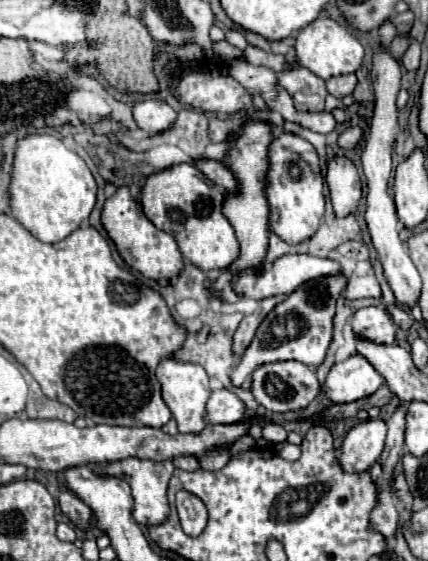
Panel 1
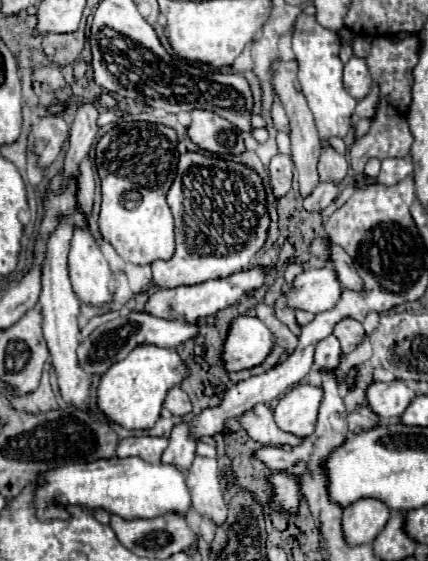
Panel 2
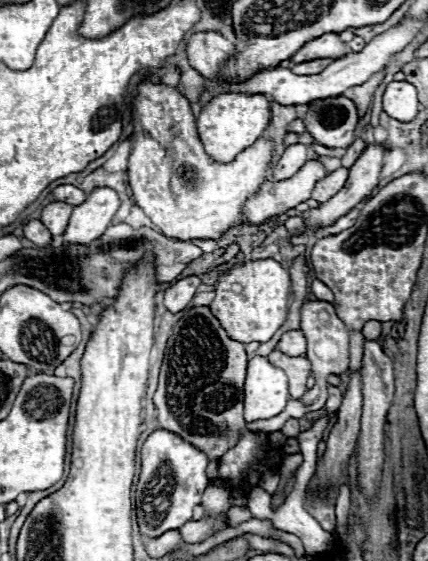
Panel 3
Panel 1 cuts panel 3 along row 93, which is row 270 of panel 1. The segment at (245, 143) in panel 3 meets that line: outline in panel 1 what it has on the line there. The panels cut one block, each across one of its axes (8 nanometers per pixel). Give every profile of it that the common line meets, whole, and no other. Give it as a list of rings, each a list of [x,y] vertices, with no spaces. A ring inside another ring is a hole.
[[[252,122],[244,126],[244,132],[240,136],[236,136],[234,146],[230,148],[224,164],[236,174],[238,182],[240,182],[240,190],[236,196],[226,196],[224,202],[224,216],[230,220],[236,238],[240,242],[240,256],[238,260],[220,272],[218,280],[214,282],[212,290],[216,296],[228,300],[228,302],[236,302],[238,296],[234,294],[230,280],[238,270],[244,268],[254,268],[260,266],[268,248],[268,202],[266,202],[266,194],[264,194],[264,174],[268,170],[268,144],[272,142],[272,128],[268,122]]]

